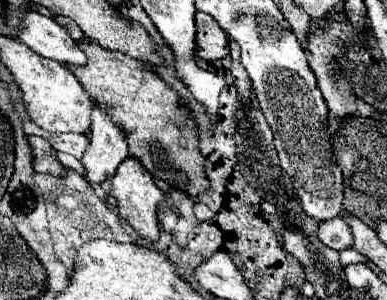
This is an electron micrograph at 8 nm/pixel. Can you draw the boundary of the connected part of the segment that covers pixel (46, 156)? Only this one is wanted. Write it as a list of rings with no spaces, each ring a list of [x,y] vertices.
[[[29,137],[29,143],[33,145],[33,153],[37,157],[35,169],[37,173],[47,173],[53,177],[65,177],[65,167],[59,163],[55,149],[41,137]]]

